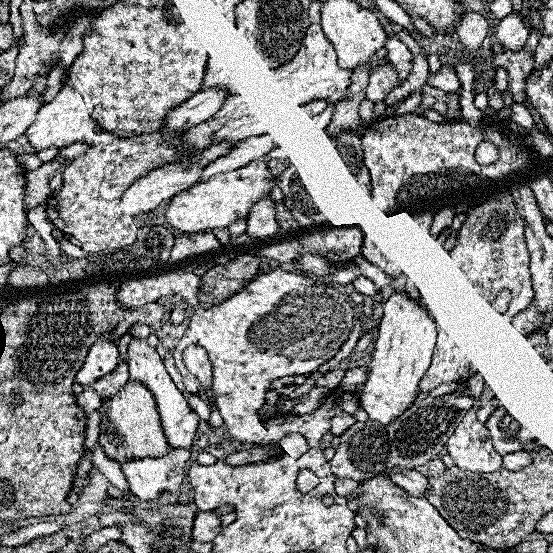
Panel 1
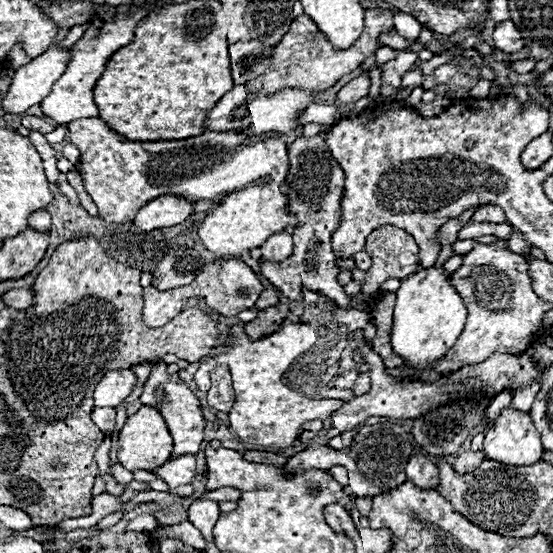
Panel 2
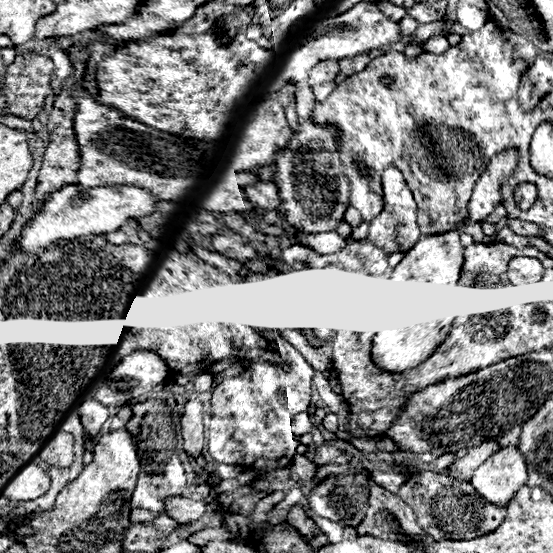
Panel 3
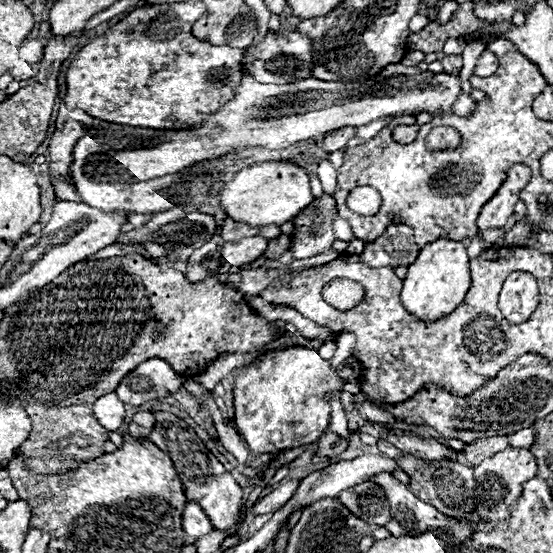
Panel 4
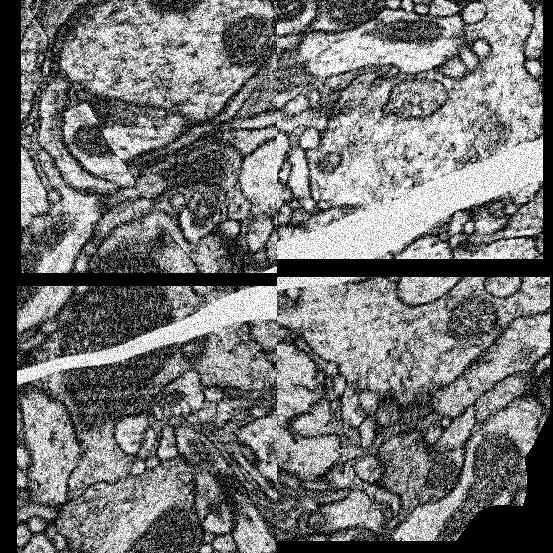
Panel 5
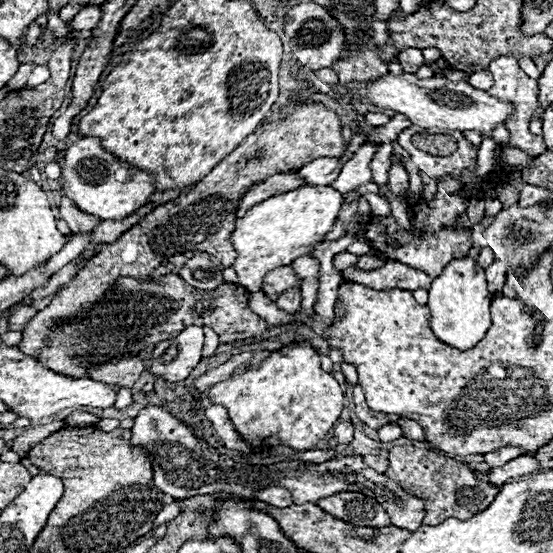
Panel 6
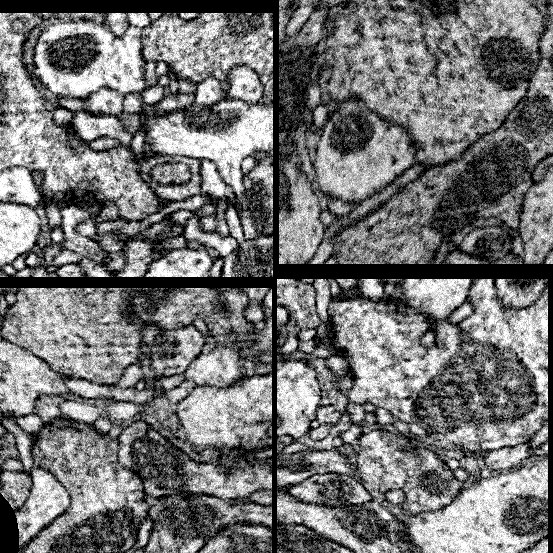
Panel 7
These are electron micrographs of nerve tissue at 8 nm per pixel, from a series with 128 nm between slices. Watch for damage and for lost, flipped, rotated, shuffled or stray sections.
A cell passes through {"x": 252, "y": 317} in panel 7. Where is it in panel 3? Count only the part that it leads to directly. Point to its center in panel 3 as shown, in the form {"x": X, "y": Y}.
{"x": 491, "y": 328}

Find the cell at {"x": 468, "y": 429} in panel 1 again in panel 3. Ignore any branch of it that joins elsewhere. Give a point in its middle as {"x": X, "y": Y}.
{"x": 499, "y": 479}

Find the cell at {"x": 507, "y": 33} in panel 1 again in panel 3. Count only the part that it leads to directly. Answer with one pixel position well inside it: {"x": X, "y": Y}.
{"x": 473, "y": 8}

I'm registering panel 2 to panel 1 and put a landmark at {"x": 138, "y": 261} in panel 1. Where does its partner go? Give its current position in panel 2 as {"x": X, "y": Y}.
{"x": 146, "y": 239}

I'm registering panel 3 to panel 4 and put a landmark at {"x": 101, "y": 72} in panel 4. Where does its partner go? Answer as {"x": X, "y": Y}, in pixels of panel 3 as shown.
{"x": 148, "y": 78}

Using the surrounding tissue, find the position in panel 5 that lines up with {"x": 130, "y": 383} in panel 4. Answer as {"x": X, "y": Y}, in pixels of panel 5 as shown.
{"x": 156, "y": 403}

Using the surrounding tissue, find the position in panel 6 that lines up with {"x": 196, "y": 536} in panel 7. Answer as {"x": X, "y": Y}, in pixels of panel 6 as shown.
{"x": 208, "y": 532}

